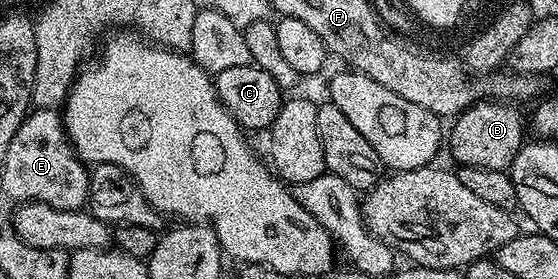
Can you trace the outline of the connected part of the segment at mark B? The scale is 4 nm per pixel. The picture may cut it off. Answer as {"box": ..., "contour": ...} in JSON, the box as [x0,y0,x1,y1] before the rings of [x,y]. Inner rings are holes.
{"box":[448,99,524,170],"contour":[[[482,99],[464,112],[453,118],[448,129],[448,153],[458,160],[459,166],[470,165],[474,169],[509,170],[516,155],[522,150],[522,125],[524,129],[524,113],[521,108],[504,101]]]}

